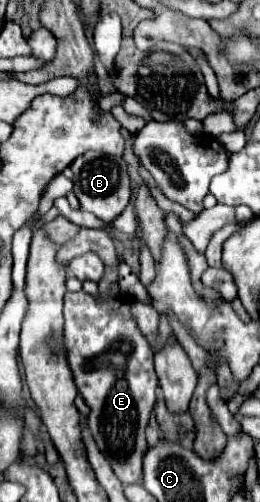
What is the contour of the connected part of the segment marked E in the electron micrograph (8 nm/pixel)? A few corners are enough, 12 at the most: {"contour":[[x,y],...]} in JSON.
{"contour":[[66,292],[64,342],[90,432],[142,476],[158,378],[130,302]]}

